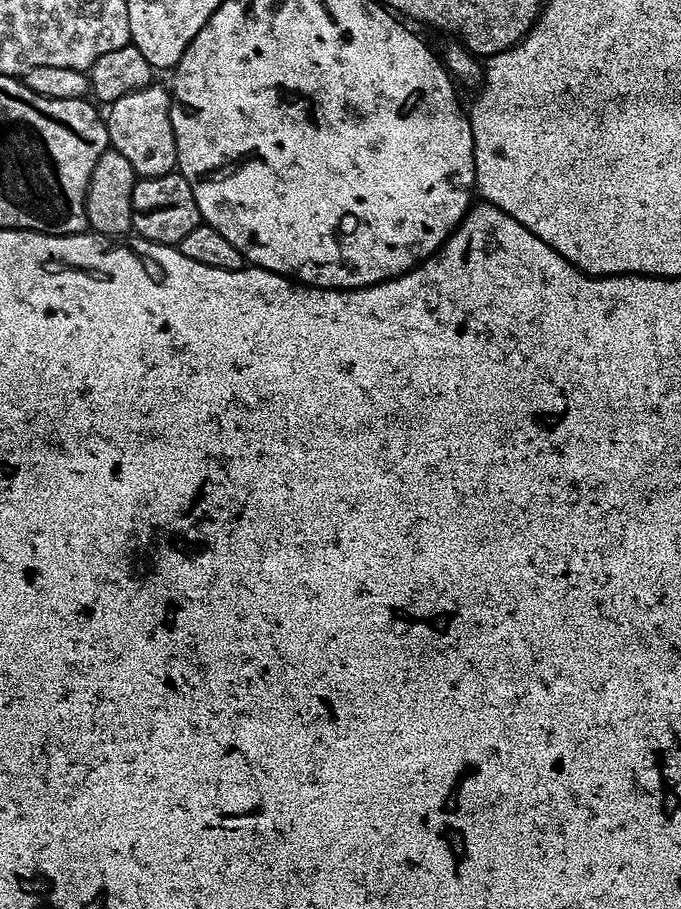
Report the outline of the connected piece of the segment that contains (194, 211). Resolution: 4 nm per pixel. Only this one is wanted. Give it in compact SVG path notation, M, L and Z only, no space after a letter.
M179 171L137 179L132 191L132 232L139 239L179 246L182 238L201 223L198 202L194 202L194 190L190 190L190 182L186 182Z

